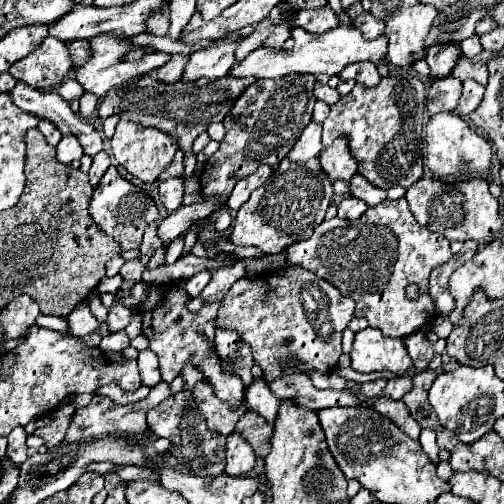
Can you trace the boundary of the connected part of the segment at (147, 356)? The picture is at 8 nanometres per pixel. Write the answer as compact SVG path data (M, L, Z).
M143 349L139 351L139 369L141 369L141 379L145 385L153 387L161 381L161 373L159 373L159 363L157 363L157 355L151 349Z

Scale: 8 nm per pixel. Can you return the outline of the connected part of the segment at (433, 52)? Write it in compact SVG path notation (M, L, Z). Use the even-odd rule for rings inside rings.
M433 43L427 51L427 65L431 69L431 75L447 77L455 67L459 55L459 43Z

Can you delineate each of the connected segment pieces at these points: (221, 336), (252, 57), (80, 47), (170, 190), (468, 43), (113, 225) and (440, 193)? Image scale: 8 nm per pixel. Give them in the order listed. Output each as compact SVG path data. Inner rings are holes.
M217 331L215 351L225 371L229 371L231 375L237 375L245 383L245 387L253 383L251 347L243 343L235 331Z
M295 27L293 41L295 41L293 49L259 47L255 51L251 51L243 61L239 61L231 67L227 77L265 79L265 77L283 77L289 73L311 73L311 75L327 73L327 75L333 75L333 73L343 71L349 63L357 63L357 61L379 63L387 53L387 37L385 35L373 39L373 41L365 41L357 27L335 27L327 33L307 33L299 27Z
M73 41L69 43L71 61L75 67L83 67L91 59L91 47L89 41Z
M171 177L171 179L161 181L159 195L167 211L175 211L183 199L183 177Z
M471 37L471 39L465 39L465 41L461 43L461 49L463 49L463 55L465 55L467 59L473 59L475 55L481 53L481 43L479 43L477 37Z
M111 165L109 171L101 177L99 185L95 187L95 191L91 195L89 215L93 217L93 221L99 225L99 229L105 235L113 237L121 245L121 251L131 251L131 249L139 249L145 227L149 223L157 221L159 211L157 211L153 199L141 187L137 187L131 181L123 179L119 175L119 171Z
M419 179L407 189L405 199L409 201L409 209L421 227L447 237L449 241L473 239L477 243L489 243L503 227L499 203L489 193L485 179L471 179L471 183L439 183L435 179Z

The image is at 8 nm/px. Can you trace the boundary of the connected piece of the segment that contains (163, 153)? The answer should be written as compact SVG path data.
M121 119L115 127L115 135L111 137L111 151L119 165L123 165L131 175L139 177L141 181L155 181L159 173L171 163L175 151L177 151L177 139L159 131L159 129L149 129L139 123L131 123Z

